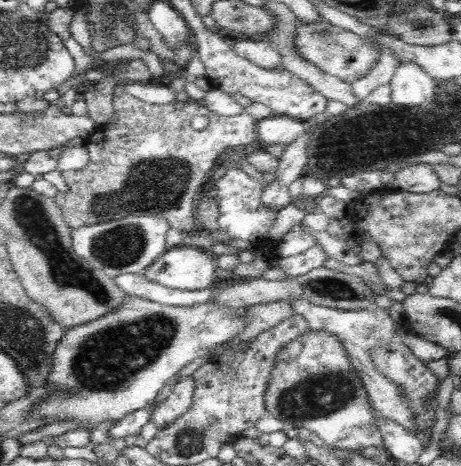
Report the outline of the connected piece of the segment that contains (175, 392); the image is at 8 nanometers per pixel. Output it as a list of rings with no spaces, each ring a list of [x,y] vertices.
[[[184,376],[176,380],[167,398],[156,406],[151,412],[149,422],[156,426],[157,430],[166,428],[177,418],[186,412],[193,401],[195,381],[192,376]]]

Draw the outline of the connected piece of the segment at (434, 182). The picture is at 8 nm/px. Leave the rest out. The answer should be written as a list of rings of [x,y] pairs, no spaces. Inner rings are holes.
[[[408,164],[394,172],[394,181],[388,189],[405,190],[408,193],[424,194],[440,188],[440,177],[434,173],[431,164]]]

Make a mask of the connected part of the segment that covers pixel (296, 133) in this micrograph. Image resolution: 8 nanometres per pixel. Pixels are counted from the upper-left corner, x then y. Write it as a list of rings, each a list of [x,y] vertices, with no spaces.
[[[270,116],[258,122],[257,137],[259,145],[280,144],[286,149],[307,130],[304,122],[288,116]]]

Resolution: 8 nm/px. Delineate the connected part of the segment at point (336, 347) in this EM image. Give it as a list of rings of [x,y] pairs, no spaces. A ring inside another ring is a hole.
[[[308,330],[278,356],[274,380],[266,390],[268,414],[304,433],[315,432],[326,444],[340,449],[376,446],[386,450],[380,429],[374,424],[372,406],[360,377],[351,367],[338,338]]]

